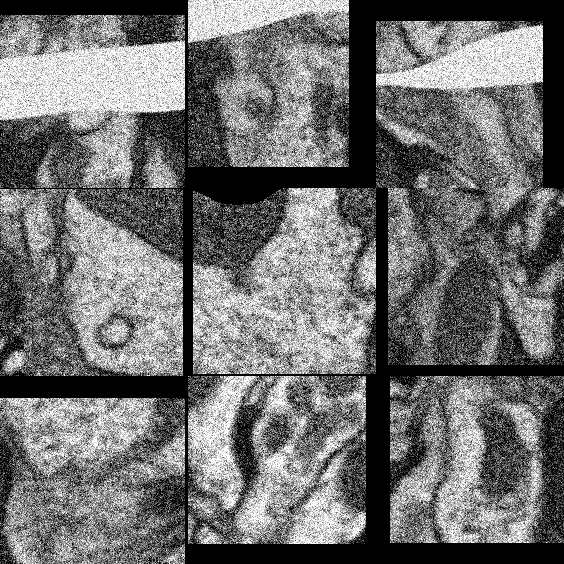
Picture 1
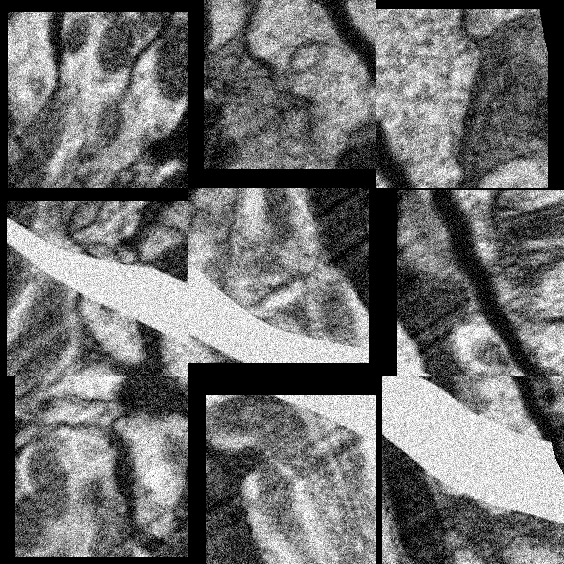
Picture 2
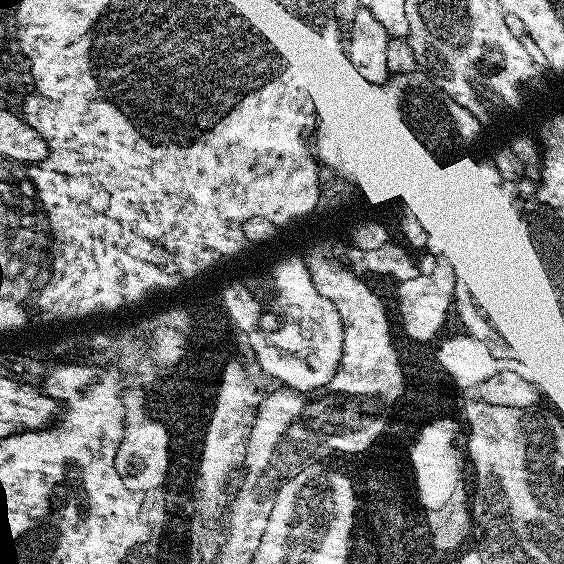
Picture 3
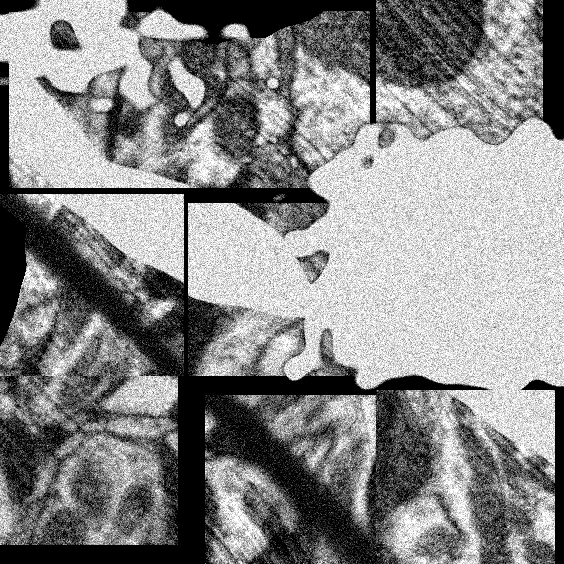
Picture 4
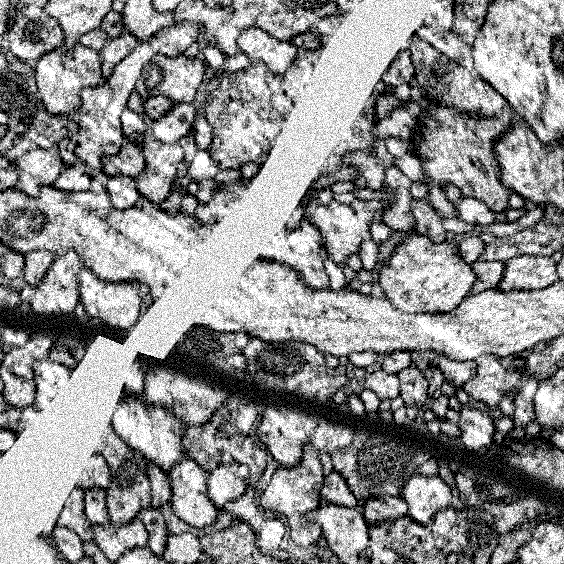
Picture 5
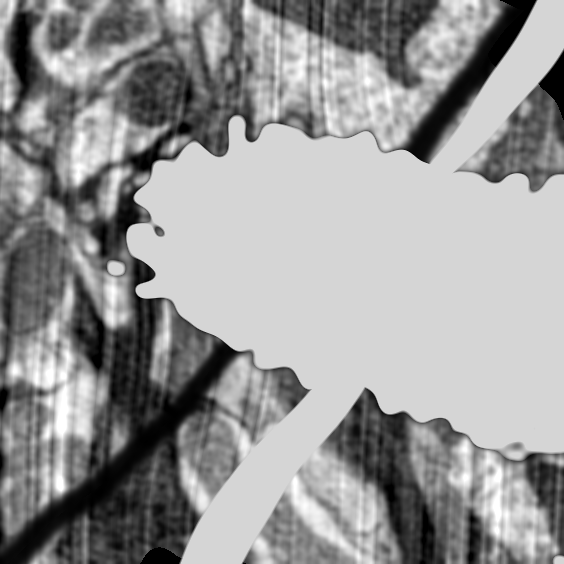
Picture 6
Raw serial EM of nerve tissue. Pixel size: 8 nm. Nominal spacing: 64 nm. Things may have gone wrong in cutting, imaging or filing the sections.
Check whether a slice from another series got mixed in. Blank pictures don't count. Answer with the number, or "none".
5

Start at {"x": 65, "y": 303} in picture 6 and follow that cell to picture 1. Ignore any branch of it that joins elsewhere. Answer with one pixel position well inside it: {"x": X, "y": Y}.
{"x": 459, "y": 321}

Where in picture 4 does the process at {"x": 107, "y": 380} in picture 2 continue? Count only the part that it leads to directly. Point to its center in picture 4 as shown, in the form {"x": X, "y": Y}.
{"x": 154, "y": 390}

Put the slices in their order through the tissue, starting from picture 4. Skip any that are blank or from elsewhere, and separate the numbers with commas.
4, 2, 3, 1, 6

